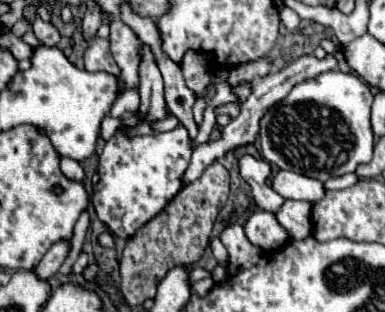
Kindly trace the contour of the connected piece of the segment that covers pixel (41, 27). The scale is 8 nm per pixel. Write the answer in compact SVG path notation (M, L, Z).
M36 20L36 22L32 24L32 30L34 30L36 38L40 40L40 44L44 44L44 46L56 46L56 44L60 42L58 30L56 30L52 24L48 24L48 22Z

